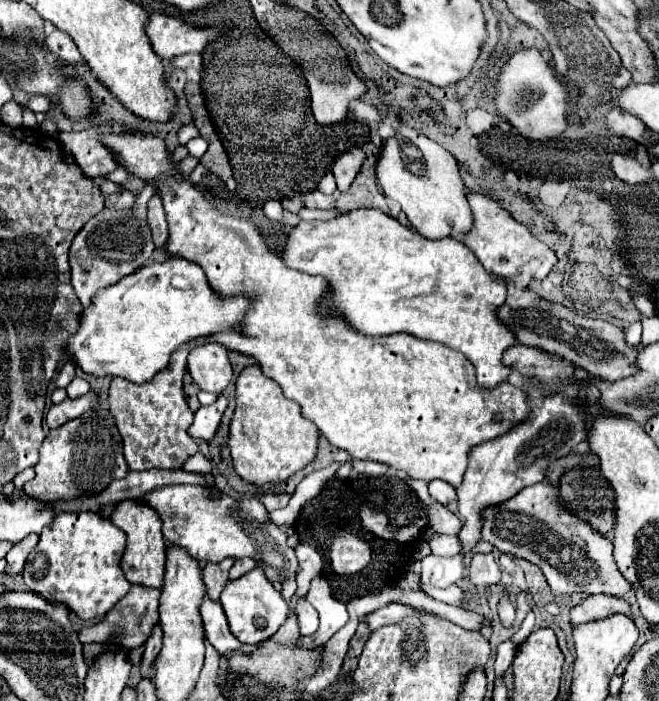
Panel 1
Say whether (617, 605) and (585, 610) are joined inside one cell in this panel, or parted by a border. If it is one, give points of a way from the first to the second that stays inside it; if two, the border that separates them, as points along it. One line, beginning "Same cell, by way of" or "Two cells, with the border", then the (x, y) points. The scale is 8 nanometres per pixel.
Same cell, by way of (601, 603)

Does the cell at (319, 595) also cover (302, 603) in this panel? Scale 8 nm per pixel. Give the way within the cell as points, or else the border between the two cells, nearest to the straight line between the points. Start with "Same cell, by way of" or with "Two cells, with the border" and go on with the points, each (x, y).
Two cells, with the border (304, 637), (314, 634), (319, 625), (318, 612), (312, 606), (307, 595)

